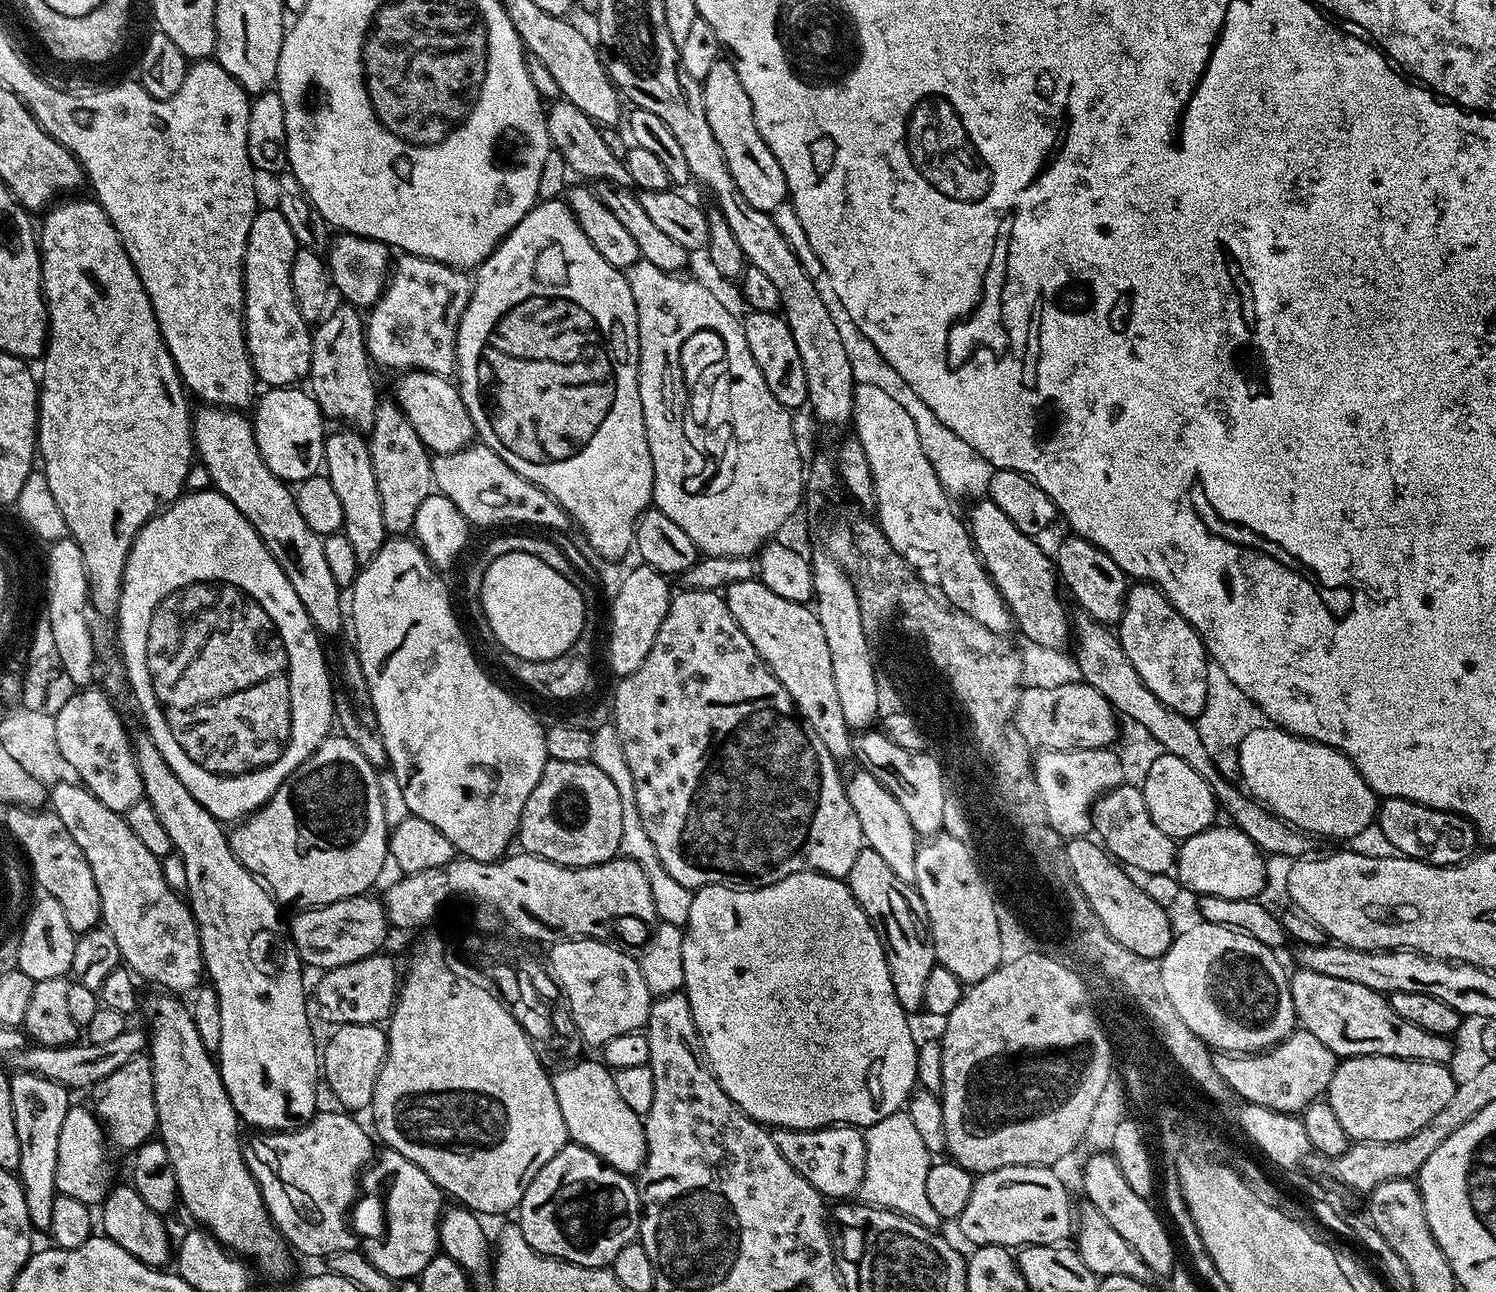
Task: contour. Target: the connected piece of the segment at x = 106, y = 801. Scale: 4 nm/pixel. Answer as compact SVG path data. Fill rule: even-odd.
M84 686L73 691L70 702L58 710L55 716L57 750L63 763L76 771L75 779L88 788L102 806L123 814L134 802L144 799L142 774L138 774L133 737L128 737L124 720L112 705L113 697L97 688Z

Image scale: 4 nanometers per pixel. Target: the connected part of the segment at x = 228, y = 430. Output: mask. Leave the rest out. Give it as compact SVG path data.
M200 406L192 418L192 439L199 463L209 471L211 487L234 502L250 526L254 526L260 540L286 574L290 586L294 586L294 594L298 594L317 633L332 636L343 624L345 627L345 613L344 616L340 613L342 588L334 582L334 574L330 574L323 539L306 526L293 489L266 466L252 433L251 419L240 410Z

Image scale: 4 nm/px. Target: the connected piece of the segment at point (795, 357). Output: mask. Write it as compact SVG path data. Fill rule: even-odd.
M752 310L746 314L748 315L744 320L741 319L740 331L746 335L746 344L764 376L766 386L785 408L796 410L800 405L803 407L808 397L805 371L802 370L802 360L799 357L798 346L794 343L794 336L790 333L789 324L777 311Z

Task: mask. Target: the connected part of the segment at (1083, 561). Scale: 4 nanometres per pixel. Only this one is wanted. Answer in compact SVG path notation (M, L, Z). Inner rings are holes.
M1068 534L1054 551L1054 563L1063 587L1068 587L1073 598L1080 603L1079 611L1090 614L1090 618L1100 624L1119 625L1124 616L1124 600L1128 597L1130 580L1118 566L1118 562L1110 558L1110 554L1106 554L1083 536Z

